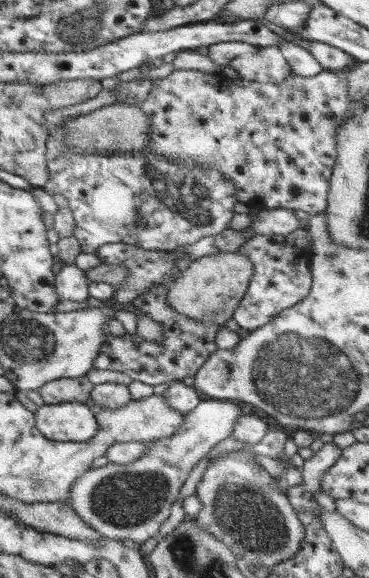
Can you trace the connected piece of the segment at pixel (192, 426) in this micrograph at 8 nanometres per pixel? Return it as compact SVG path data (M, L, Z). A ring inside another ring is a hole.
M220 399L203 400L184 419L175 436L148 444L142 459L122 465L110 465L86 473L72 488L70 506L93 529L111 539L132 539L138 543L159 538L162 524L170 518L174 504L181 500L184 486L202 460L224 440L236 433L236 425L244 416L240 406Z

